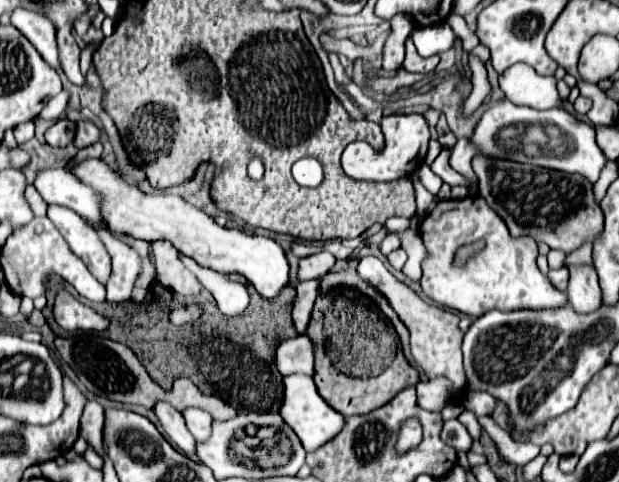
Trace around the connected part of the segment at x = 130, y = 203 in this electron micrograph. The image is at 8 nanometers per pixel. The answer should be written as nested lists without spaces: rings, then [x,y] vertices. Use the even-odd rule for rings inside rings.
[[[87,159],[79,163],[73,169],[73,175],[83,179],[83,183],[91,183],[97,191],[103,191],[103,197],[107,199],[107,219],[111,219],[111,227],[115,227],[115,231],[123,231],[145,241],[167,239],[183,255],[195,259],[203,267],[245,275],[265,299],[275,299],[285,287],[291,285],[287,253],[277,241],[261,235],[247,235],[239,229],[225,229],[201,209],[189,205],[183,197],[145,193],[143,189],[127,183],[127,179],[103,159]]]

